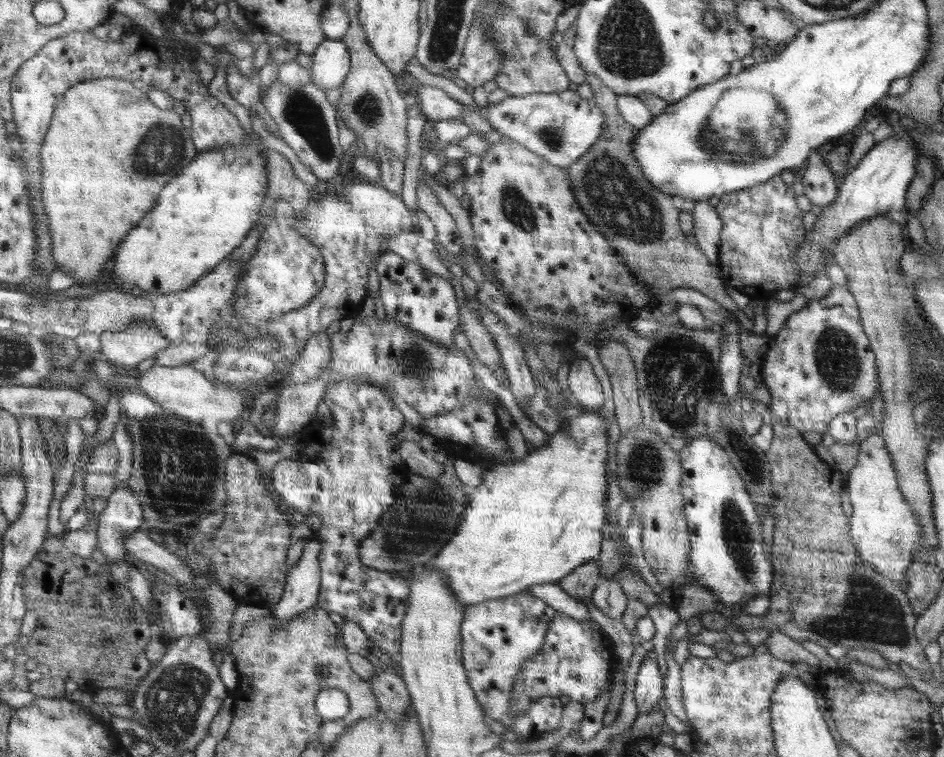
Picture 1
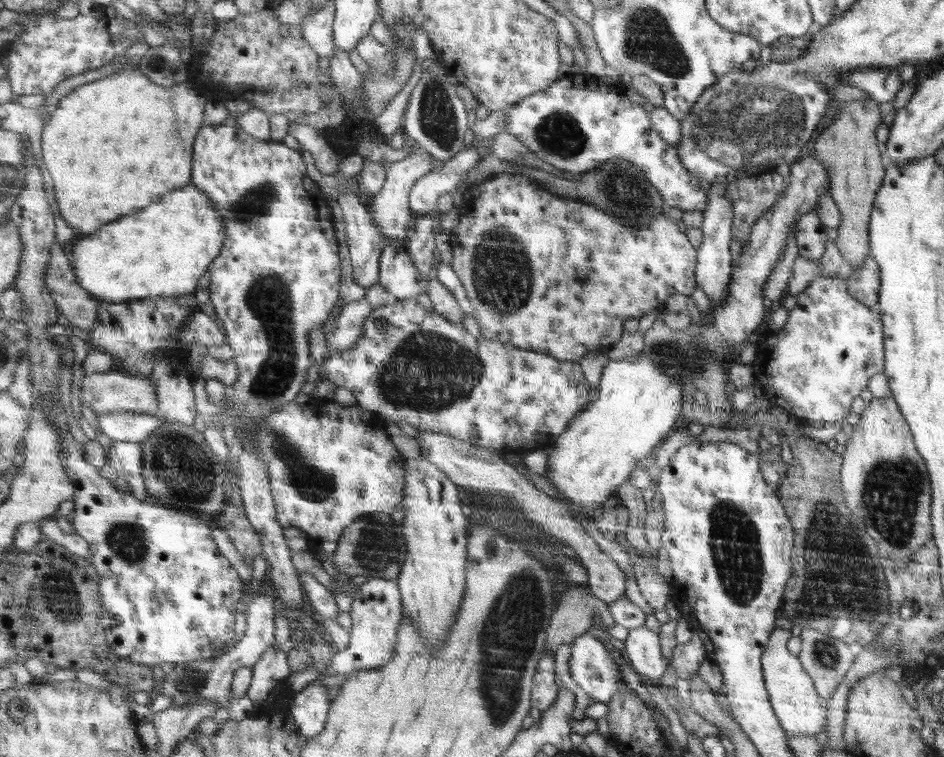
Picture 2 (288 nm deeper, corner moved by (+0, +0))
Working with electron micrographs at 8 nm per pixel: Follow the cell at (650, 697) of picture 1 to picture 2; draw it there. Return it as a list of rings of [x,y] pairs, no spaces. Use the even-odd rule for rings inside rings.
[[[641,626],[631,630],[621,642],[623,660],[633,668],[633,672],[637,672],[641,680],[649,680],[651,684],[657,684],[667,668],[657,640],[659,638],[653,632]]]

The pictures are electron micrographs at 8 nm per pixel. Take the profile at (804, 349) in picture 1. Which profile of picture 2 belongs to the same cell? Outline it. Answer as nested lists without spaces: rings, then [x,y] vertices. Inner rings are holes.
[[[819,276],[813,280],[803,292],[795,296],[797,304],[789,310],[787,322],[775,334],[773,348],[769,346],[769,358],[761,368],[763,376],[767,378],[765,394],[771,398],[771,406],[781,406],[791,418],[809,420],[809,424],[831,424],[833,420],[843,420],[849,412],[851,400],[865,388],[871,376],[885,374],[887,362],[887,348],[885,348],[885,332],[883,332],[883,318],[881,314],[869,312],[865,304],[855,300],[849,294],[849,284],[841,276]]]

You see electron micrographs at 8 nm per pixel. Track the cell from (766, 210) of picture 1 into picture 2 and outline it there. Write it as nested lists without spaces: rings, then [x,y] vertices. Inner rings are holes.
[[[771,172],[771,174],[761,174],[759,178],[739,178],[725,186],[727,186],[727,198],[731,202],[731,220],[733,220],[731,240],[737,240],[745,250],[749,248],[753,226],[759,222],[759,218],[763,218],[777,206],[777,202],[785,196],[789,184],[787,184],[787,178],[781,178],[777,172]]]

